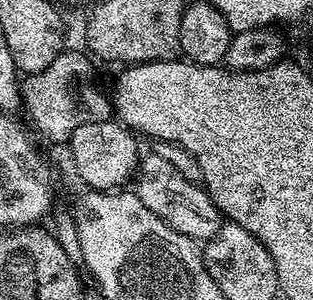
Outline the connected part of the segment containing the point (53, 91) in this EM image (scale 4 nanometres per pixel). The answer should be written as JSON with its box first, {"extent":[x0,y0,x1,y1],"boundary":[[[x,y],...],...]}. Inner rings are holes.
{"extent":[20,50,112,145],"boundary":[[[63,50],[62,54],[56,57],[56,61],[48,65],[48,69],[35,75],[27,75],[20,83],[22,107],[34,122],[33,130],[38,130],[44,138],[62,145],[69,144],[70,135],[80,125],[110,119],[112,115],[111,100],[107,96],[105,99],[98,92],[98,83],[94,80],[95,64],[85,54],[77,55],[70,50]]]}

